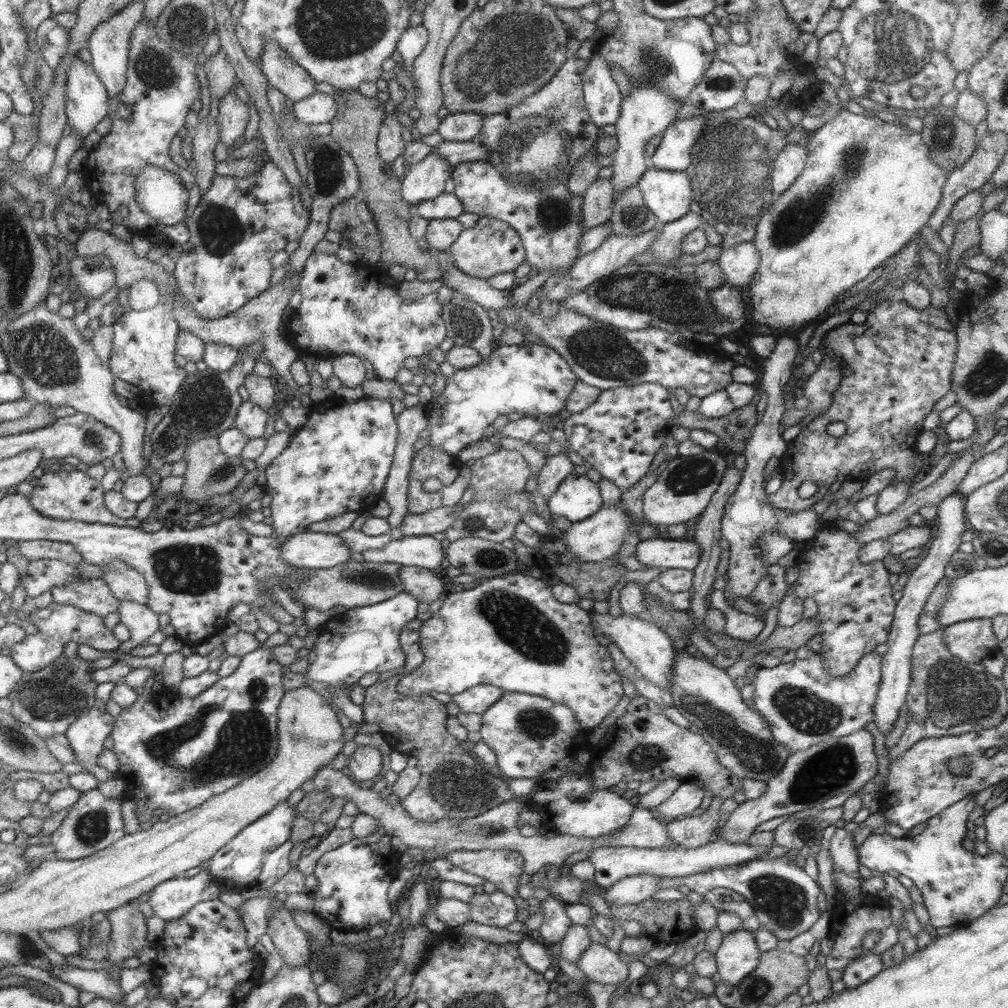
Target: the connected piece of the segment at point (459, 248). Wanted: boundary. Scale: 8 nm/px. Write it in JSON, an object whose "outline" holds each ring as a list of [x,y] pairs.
{"outline":[[[480,216],[473,226],[464,228],[447,251],[461,273],[485,280],[501,272],[513,273],[524,261],[524,248],[517,232],[506,222],[490,216]]]}

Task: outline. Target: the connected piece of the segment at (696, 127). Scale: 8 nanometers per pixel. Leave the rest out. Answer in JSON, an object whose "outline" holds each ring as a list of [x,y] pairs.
{"outline":[[[693,116],[674,121],[662,132],[649,165],[659,170],[683,171],[691,162],[691,148],[704,131],[707,117]]]}

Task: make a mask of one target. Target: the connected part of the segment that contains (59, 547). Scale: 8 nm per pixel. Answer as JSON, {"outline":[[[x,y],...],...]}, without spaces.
{"outline":[[[41,539],[38,541],[19,541],[16,548],[18,553],[29,561],[45,558],[77,565],[82,561],[79,552],[63,542]]]}

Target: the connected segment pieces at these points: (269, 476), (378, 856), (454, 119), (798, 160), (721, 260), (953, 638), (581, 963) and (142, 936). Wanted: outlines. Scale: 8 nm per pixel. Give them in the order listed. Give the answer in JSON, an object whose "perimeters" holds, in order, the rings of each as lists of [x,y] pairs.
{"perimeters":[[[[332,396],[319,403],[313,403],[308,409],[307,422],[293,430],[288,444],[263,470],[266,478],[263,491],[267,496],[271,497],[268,507],[270,508],[270,516],[272,518],[270,525],[272,530],[279,536],[289,537],[293,534],[307,531],[308,526],[314,522],[319,522],[320,520],[325,520],[332,516],[343,514],[344,512],[363,513],[370,511],[382,496],[382,488],[392,461],[397,436],[396,419],[391,411],[390,402],[385,399],[369,399],[368,397],[364,397],[356,401],[346,402],[343,398]]],[[[378,824],[375,833],[360,839],[352,837],[349,842],[323,853],[316,860],[312,873],[317,879],[317,886],[310,892],[314,899],[312,912],[323,919],[331,930],[349,928],[355,933],[368,930],[365,923],[370,916],[378,916],[381,920],[395,916],[393,907],[387,901],[387,890],[398,871],[398,864],[404,858],[400,847],[391,847],[393,842],[394,839],[385,834]]],[[[474,112],[447,113],[440,119],[437,134],[444,141],[463,142],[480,133],[483,115]]],[[[787,143],[772,160],[772,192],[778,196],[801,174],[806,161],[806,150]]],[[[741,242],[731,248],[721,249],[715,262],[721,268],[727,285],[745,289],[759,265],[759,253],[750,242]]],[[[988,618],[962,620],[944,628],[948,651],[968,663],[979,663],[997,651],[996,634]]],[[[590,942],[574,962],[586,975],[587,980],[599,984],[625,984],[632,990],[635,984],[628,979],[628,964],[619,960],[617,953],[607,949],[606,945]]],[[[139,899],[130,900],[124,905],[105,913],[109,921],[110,939],[107,945],[108,963],[120,965],[126,958],[134,956],[146,940],[146,919],[137,907]]]]}

